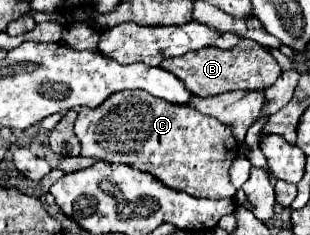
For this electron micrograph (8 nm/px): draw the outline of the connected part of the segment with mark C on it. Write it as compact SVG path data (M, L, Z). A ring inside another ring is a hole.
M142 89L112 93L104 105L78 111L74 133L82 143L82 157L128 163L192 197L232 199L236 193L228 171L238 157L238 145L230 127L196 113L190 105L172 105Z

